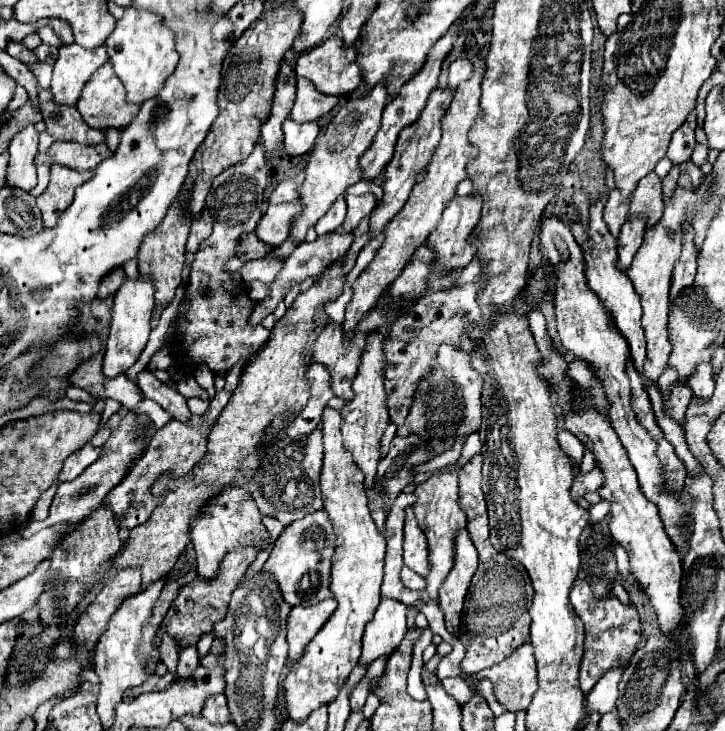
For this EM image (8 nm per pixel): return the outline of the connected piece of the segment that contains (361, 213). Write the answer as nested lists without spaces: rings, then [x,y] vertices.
[[[368,193],[368,195],[346,195],[346,203],[348,203],[348,215],[346,215],[342,225],[350,225],[350,231],[354,231],[358,221],[362,217],[370,215],[372,209],[376,207],[376,197],[372,193]]]

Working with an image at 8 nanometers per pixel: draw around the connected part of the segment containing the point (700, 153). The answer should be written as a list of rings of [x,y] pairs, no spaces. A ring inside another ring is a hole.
[[[697,143],[692,153],[691,160],[698,167],[708,162],[708,147]]]

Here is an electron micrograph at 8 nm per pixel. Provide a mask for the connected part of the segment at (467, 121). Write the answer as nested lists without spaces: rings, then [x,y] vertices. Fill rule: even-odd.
[[[476,65],[474,75],[468,81],[462,81],[458,85],[458,89],[454,93],[454,99],[452,99],[452,103],[450,103],[450,107],[448,107],[448,111],[442,119],[444,147],[438,147],[434,151],[430,167],[426,169],[424,181],[414,185],[406,205],[386,225],[386,239],[384,239],[382,247],[376,251],[370,265],[356,279],[354,295],[352,295],[352,301],[346,307],[346,319],[344,319],[344,325],[342,325],[344,331],[346,331],[346,337],[352,337],[352,331],[356,327],[356,323],[362,319],[362,313],[368,313],[372,307],[376,307],[376,303],[384,295],[386,287],[396,279],[396,275],[400,275],[400,271],[404,269],[404,265],[412,257],[414,249],[428,239],[432,229],[436,229],[436,223],[440,221],[440,215],[442,215],[448,199],[454,197],[458,183],[466,179],[466,165],[468,165],[470,159],[474,159],[478,155],[478,149],[468,143],[468,131],[474,127],[476,119],[480,115],[484,115],[484,111],[480,107],[480,73],[484,69],[486,69],[486,65]]]

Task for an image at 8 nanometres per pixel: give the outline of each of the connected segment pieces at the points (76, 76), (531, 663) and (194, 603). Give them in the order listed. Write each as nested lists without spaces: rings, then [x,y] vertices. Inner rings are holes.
[[[78,43],[62,45],[54,63],[52,93],[56,103],[76,105],[80,91],[88,77],[108,61],[106,47],[98,45],[94,49],[80,47]]]
[[[530,641],[520,645],[512,655],[502,659],[496,667],[480,671],[478,677],[486,677],[492,681],[496,699],[508,711],[526,709],[532,701],[534,691],[538,689],[536,661]]]
[[[248,545],[248,547],[236,547],[232,551],[228,551],[220,563],[220,571],[216,573],[216,577],[212,579],[204,579],[200,575],[196,575],[190,583],[180,587],[178,597],[174,599],[174,603],[184,603],[184,613],[182,617],[178,613],[174,613],[172,609],[168,611],[168,615],[162,621],[162,629],[166,633],[170,633],[180,647],[186,647],[188,643],[196,643],[200,639],[200,635],[212,631],[212,623],[220,621],[226,615],[228,609],[228,601],[232,597],[234,587],[240,583],[240,579],[244,577],[246,569],[250,567],[250,563],[256,559],[260,549]]]

